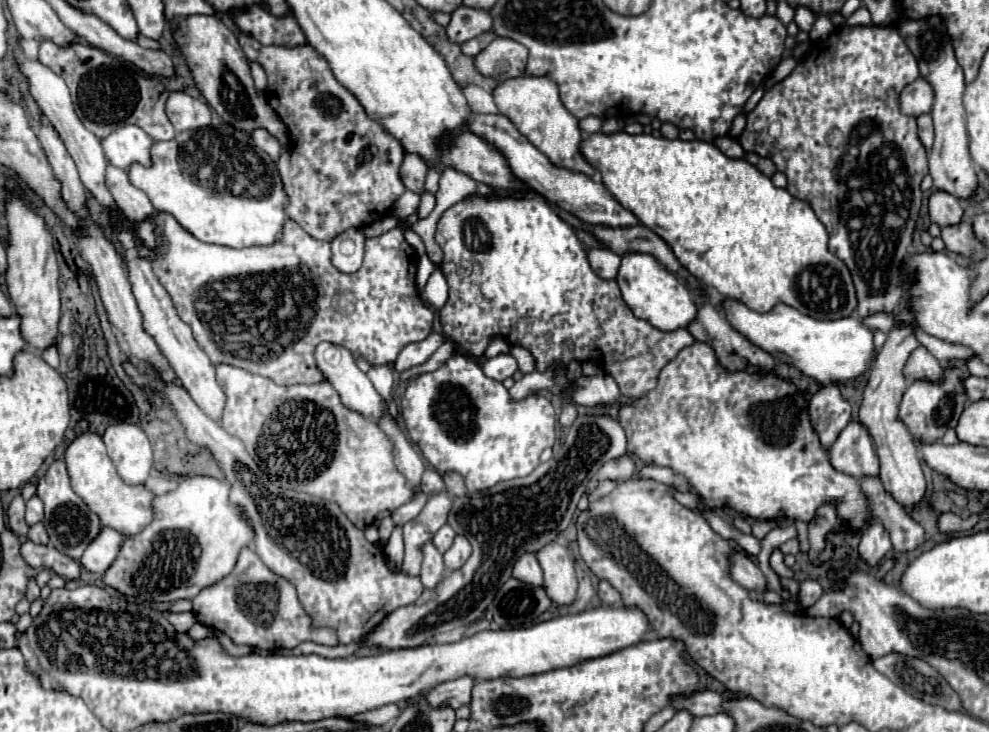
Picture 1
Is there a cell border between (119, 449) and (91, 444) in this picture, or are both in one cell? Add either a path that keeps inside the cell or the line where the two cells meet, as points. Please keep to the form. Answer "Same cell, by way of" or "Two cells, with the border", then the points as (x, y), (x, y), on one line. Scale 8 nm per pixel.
Two cells, with the border (102, 436), (105, 448), (109, 453), (110, 459), (114, 462), (120, 477), (128, 485), (139, 485)

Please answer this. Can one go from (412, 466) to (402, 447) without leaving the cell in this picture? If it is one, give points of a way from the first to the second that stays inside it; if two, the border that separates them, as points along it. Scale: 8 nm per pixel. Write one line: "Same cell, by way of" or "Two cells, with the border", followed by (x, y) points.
Same cell, by way of (407, 457)

